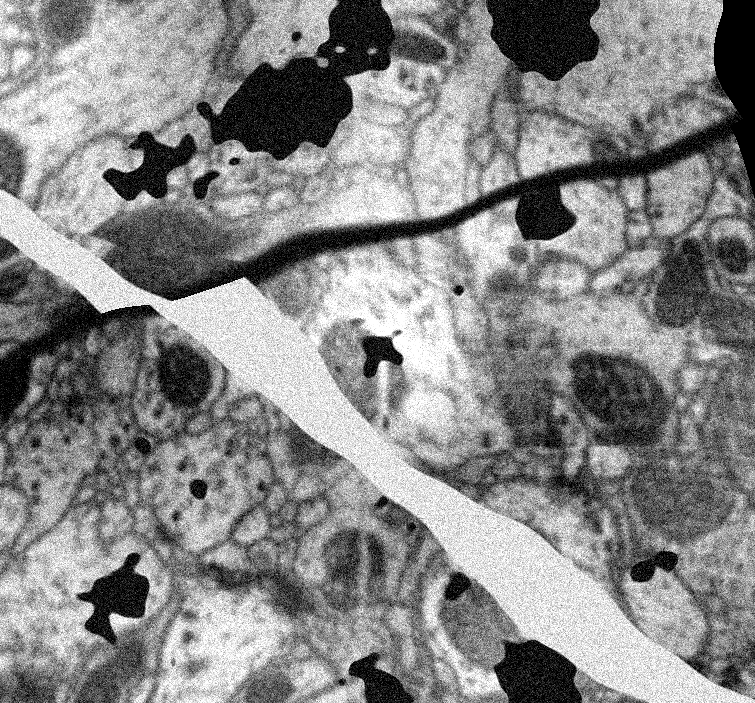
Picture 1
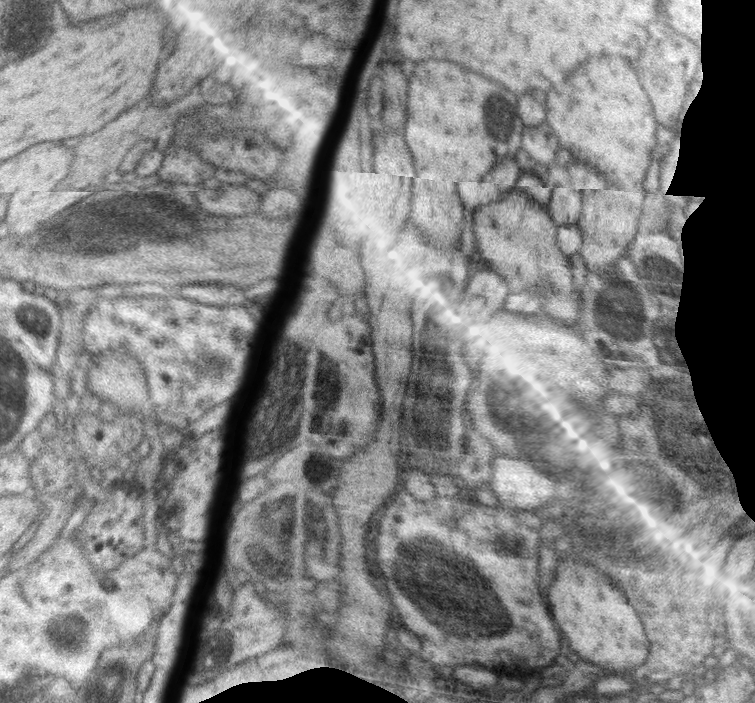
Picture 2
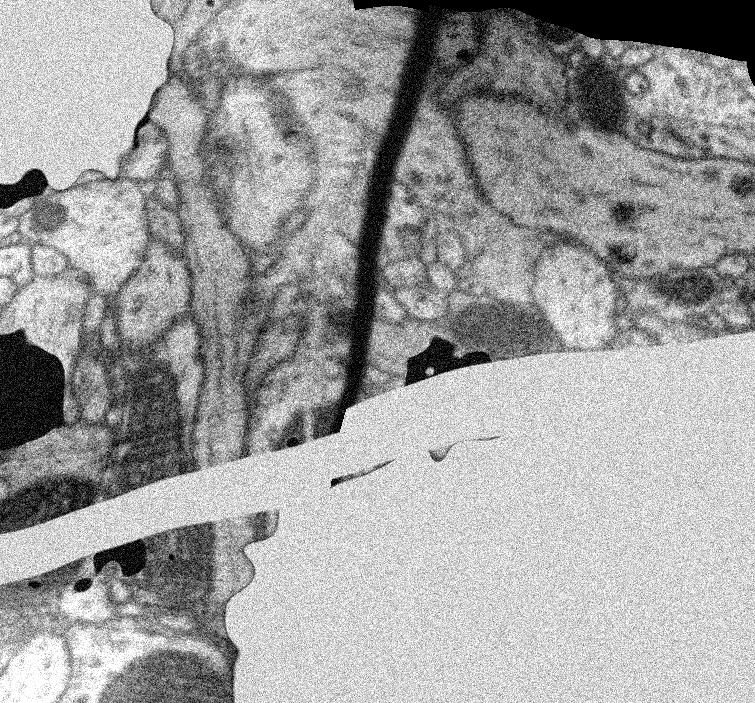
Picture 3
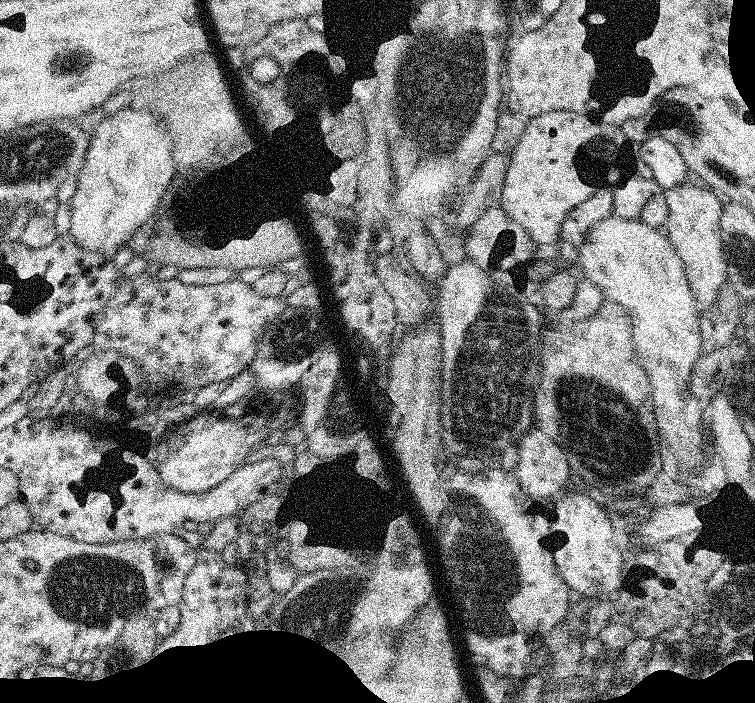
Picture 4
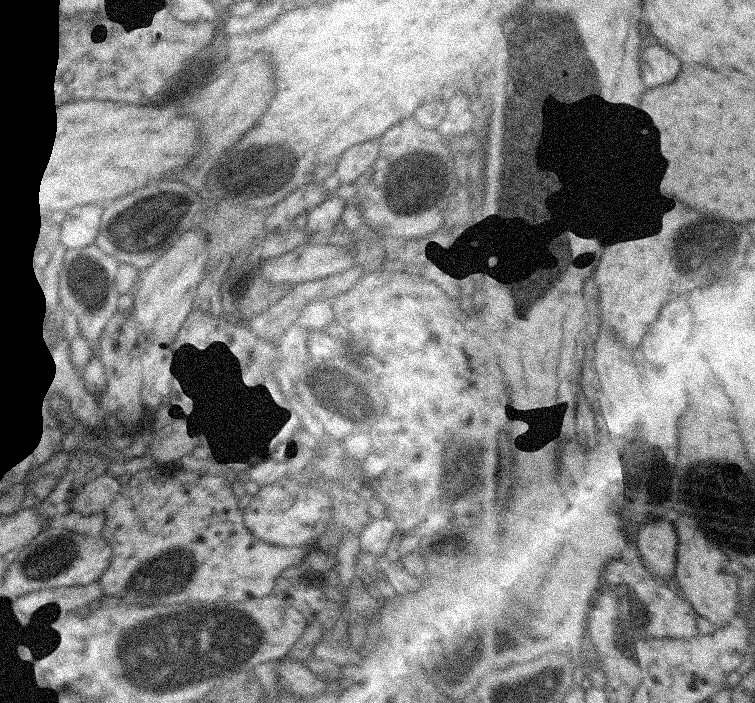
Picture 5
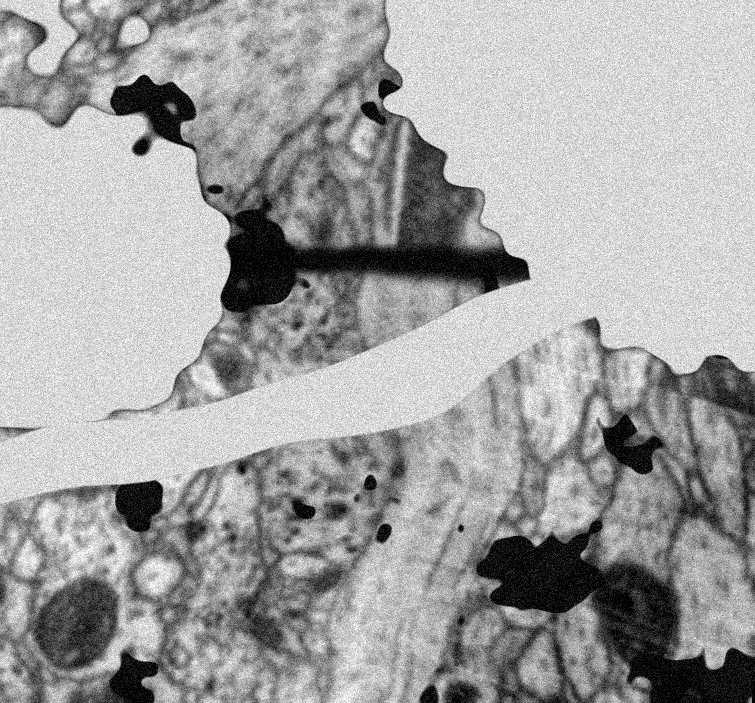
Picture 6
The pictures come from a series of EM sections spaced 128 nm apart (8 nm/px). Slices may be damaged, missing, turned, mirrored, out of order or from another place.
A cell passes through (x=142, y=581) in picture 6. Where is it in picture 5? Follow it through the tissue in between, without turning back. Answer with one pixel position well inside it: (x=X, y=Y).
(x=287, y=514)

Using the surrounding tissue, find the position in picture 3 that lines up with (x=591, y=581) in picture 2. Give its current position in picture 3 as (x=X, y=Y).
(x=25, y=666)

